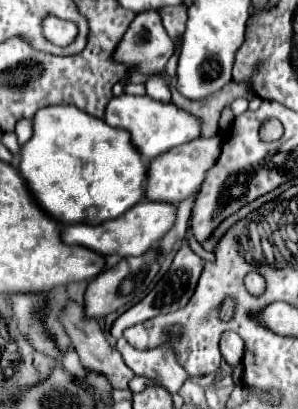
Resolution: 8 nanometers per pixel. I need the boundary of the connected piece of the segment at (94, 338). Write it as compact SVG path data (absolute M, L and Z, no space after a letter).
M67 301L67 305L65 305L63 311L61 311L61 317L59 317L59 319L61 319L61 325L65 327L65 333L71 337L73 345L77 347L77 355L79 355L81 363L83 363L87 369L93 369L93 371L99 371L99 373L107 375L109 381L111 381L111 385L113 385L115 389L127 389L127 387L129 387L129 381L135 377L135 373L125 365L125 361L121 359L121 353L107 343L107 339L105 339L103 331L99 329L97 321L93 321L93 319L91 319L91 323L89 323L89 321L81 321L81 317L83 317L81 311L83 311L83 309L81 309L79 303Z

